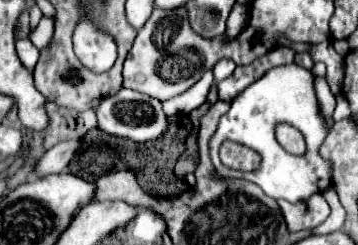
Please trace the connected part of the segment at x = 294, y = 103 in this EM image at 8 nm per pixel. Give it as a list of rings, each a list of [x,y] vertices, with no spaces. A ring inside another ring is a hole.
[[[291,63],[291,65],[273,67],[269,73],[265,73],[259,81],[255,81],[251,87],[247,87],[241,95],[237,95],[231,101],[231,109],[221,117],[217,131],[209,139],[209,155],[219,175],[247,179],[259,185],[265,191],[265,195],[269,195],[275,201],[285,199],[289,203],[299,203],[309,199],[315,193],[321,193],[331,185],[331,163],[317,153],[327,133],[329,133],[329,125],[319,115],[311,71]],[[279,121],[287,121],[303,133],[307,141],[305,155],[291,155],[277,143],[275,125]],[[227,139],[255,149],[263,157],[259,169],[251,173],[243,173],[243,171],[225,167],[219,161],[219,145]]]

